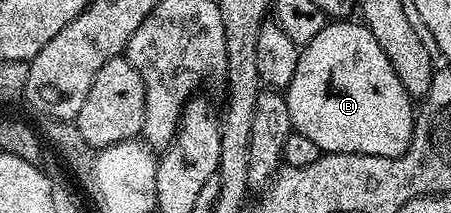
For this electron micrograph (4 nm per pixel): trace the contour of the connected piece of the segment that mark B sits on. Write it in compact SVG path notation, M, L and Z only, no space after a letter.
M338 19L327 23L320 35L312 39L298 54L296 73L292 83L284 91L288 103L288 115L292 115L293 132L305 135L316 143L322 153L363 153L381 157L399 157L404 155L414 138L416 105L404 91L400 75L392 71L388 55L380 51L380 43L365 24L353 25L353 20Z

